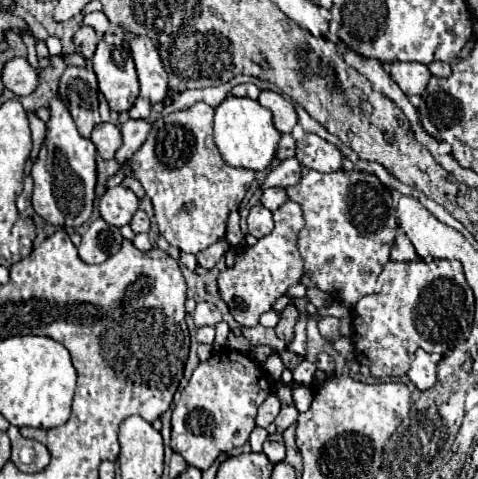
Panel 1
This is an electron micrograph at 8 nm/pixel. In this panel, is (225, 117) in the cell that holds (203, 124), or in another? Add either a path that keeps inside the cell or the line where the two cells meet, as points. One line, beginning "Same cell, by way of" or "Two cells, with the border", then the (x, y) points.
Two cells, with the border (216, 108), (214, 141), (220, 150), (222, 159), (232, 167), (252, 169), (255, 172)

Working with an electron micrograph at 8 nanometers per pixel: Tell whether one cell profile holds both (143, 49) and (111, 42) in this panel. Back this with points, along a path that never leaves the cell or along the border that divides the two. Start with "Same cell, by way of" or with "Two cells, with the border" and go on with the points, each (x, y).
Two cells, with the border (126, 35), (130, 42), (137, 78), (139, 79), (139, 95), (128, 112)

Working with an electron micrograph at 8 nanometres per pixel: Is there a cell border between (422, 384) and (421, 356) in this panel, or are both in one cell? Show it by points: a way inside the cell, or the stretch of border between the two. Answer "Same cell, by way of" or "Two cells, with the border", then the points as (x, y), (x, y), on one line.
Same cell, by way of (420, 374)

